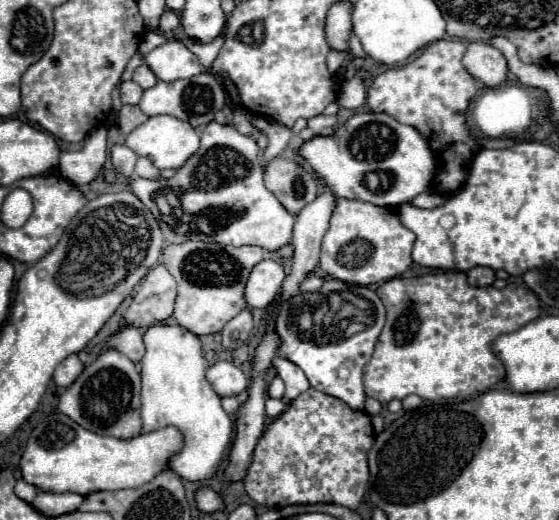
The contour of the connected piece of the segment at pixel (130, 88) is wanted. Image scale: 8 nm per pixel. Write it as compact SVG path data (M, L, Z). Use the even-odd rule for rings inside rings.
M125 81L121 83L121 101L123 105L137 105L141 101L143 89L135 81Z

